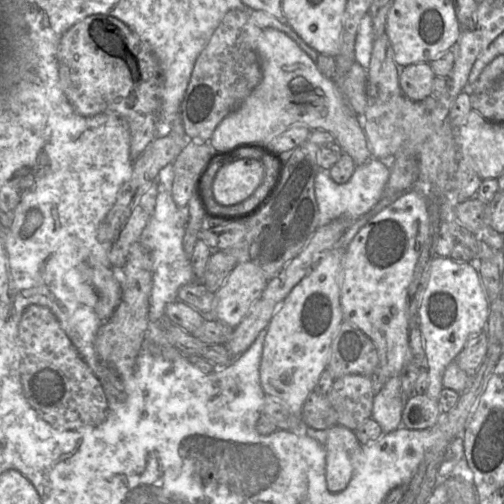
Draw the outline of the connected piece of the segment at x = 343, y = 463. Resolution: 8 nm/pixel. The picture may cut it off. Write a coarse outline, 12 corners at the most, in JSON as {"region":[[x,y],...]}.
{"region":[[326,430],[327,489],[339,493],[352,478],[355,432]]}

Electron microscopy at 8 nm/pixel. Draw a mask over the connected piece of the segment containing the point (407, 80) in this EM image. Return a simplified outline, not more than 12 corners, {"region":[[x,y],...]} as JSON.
{"region":[[429,63],[400,68],[406,98],[421,103],[435,74]]}

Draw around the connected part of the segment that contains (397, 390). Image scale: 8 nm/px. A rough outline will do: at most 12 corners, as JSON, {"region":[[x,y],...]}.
{"region":[[401,380],[374,396],[372,418],[384,434],[402,426]]}

